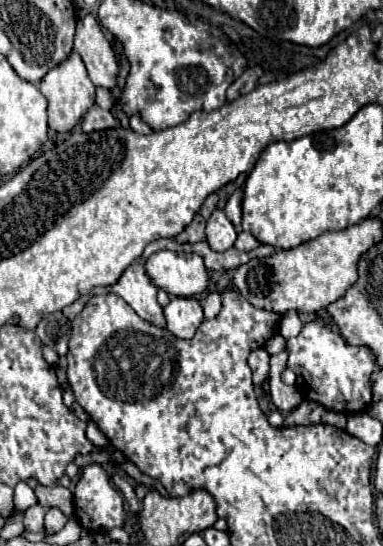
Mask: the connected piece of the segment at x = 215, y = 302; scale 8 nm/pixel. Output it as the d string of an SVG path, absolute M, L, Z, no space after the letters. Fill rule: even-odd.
M212 292L212 294L206 298L206 302L204 302L202 308L204 308L204 316L206 316L208 320L215 318L222 308L222 298L220 298L220 294L218 294L218 292Z

